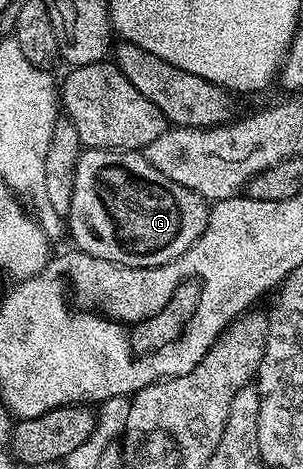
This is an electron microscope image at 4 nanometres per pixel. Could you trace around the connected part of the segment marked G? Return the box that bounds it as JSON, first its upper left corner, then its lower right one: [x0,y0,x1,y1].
[68,147,208,267]

